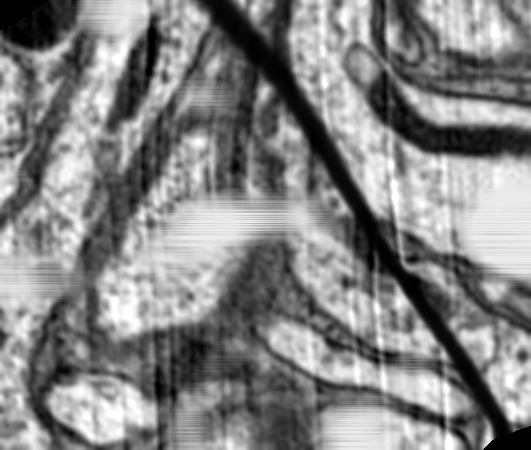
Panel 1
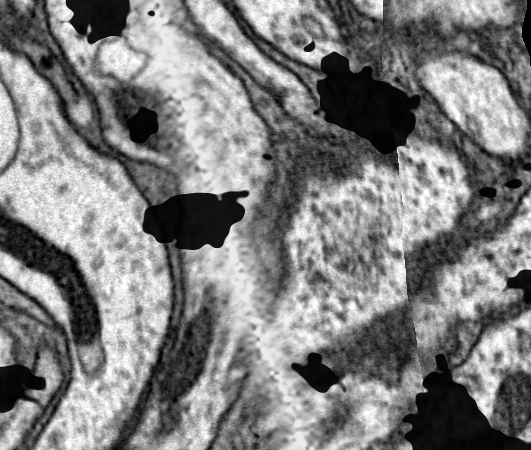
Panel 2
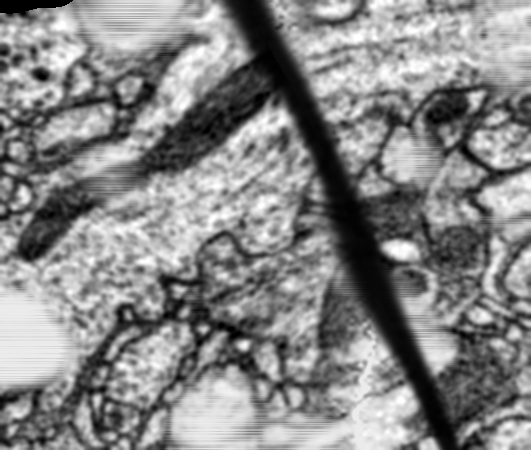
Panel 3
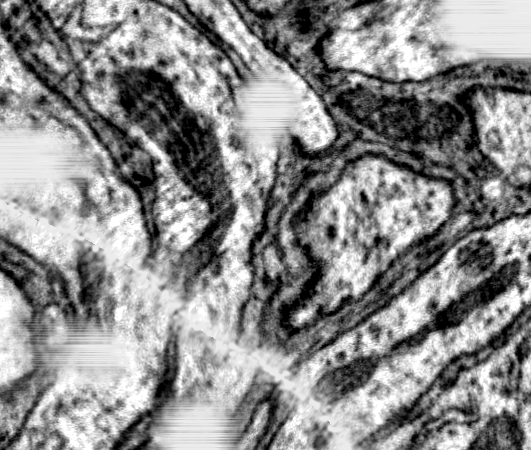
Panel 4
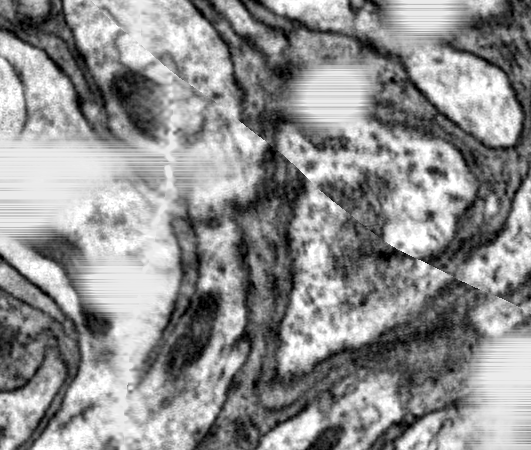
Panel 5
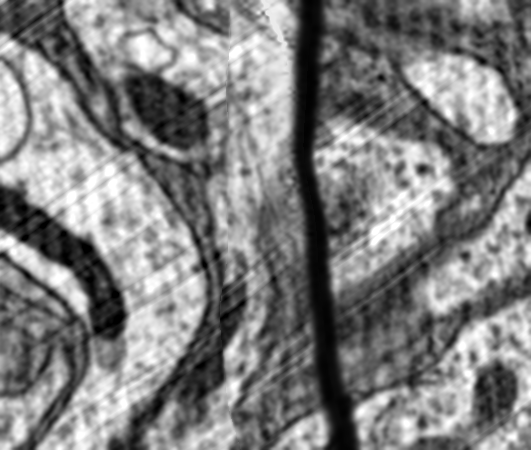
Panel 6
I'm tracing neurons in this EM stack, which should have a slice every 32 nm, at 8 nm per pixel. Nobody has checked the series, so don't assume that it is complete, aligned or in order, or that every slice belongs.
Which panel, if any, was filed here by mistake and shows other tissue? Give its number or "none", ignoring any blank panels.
3

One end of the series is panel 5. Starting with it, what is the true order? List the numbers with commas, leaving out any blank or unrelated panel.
5, 6, 2, 1, 4

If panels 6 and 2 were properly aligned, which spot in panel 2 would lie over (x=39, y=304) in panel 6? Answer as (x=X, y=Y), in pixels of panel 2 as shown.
(x=23, y=311)

